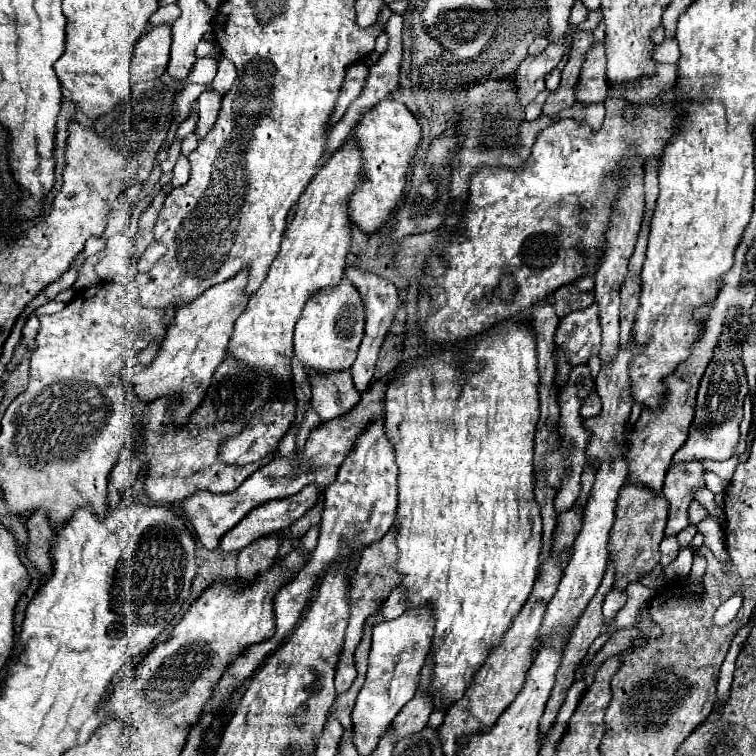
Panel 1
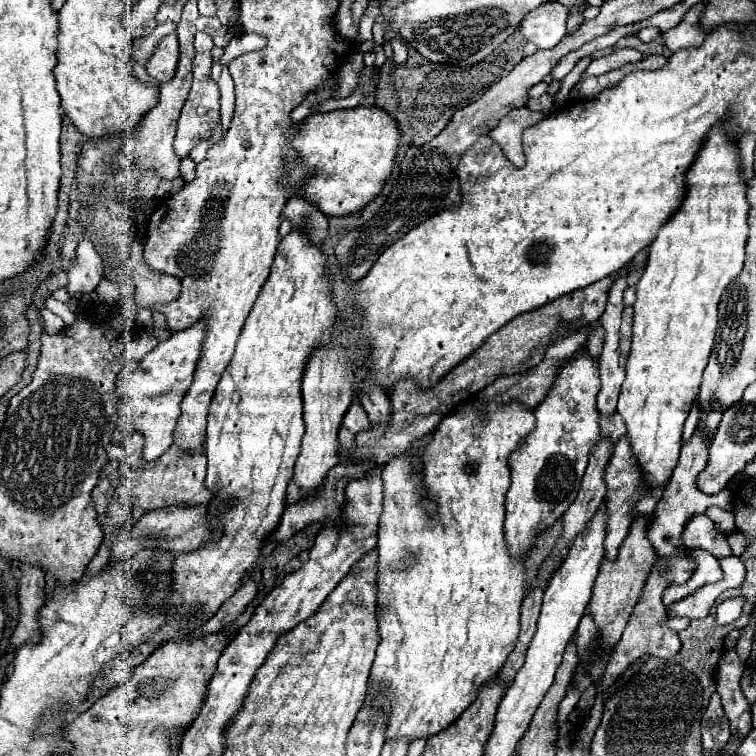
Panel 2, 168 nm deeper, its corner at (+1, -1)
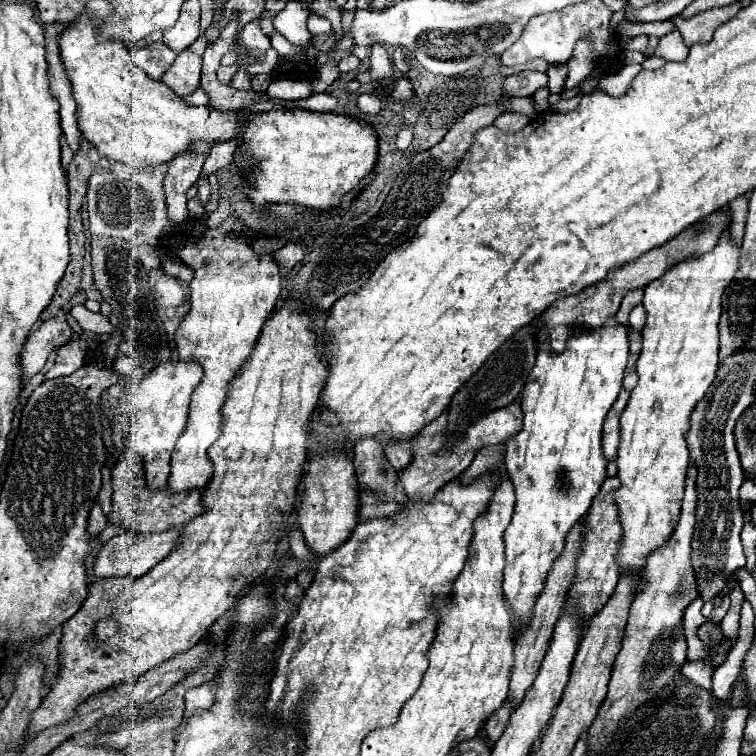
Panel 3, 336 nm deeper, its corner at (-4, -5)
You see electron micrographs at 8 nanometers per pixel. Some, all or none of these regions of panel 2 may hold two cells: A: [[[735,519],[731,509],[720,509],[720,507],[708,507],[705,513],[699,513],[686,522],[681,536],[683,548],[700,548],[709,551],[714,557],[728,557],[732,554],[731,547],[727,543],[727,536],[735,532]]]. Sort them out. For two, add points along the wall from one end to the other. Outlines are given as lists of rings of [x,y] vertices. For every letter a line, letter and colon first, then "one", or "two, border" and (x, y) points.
A: two, border (705, 513), (715, 525), (726, 536)

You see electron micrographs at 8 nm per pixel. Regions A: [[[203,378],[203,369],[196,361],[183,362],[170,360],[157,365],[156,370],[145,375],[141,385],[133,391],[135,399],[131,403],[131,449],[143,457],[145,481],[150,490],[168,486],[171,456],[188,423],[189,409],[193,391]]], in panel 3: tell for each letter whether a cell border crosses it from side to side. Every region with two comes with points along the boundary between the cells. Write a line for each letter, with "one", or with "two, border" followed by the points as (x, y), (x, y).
A: one

